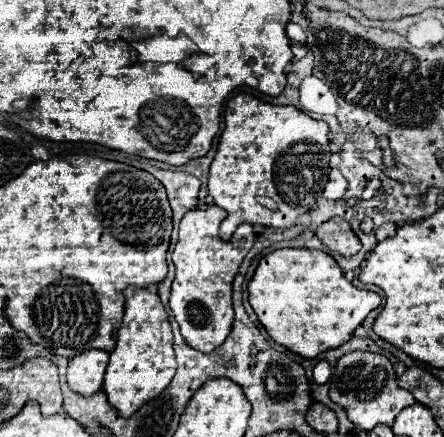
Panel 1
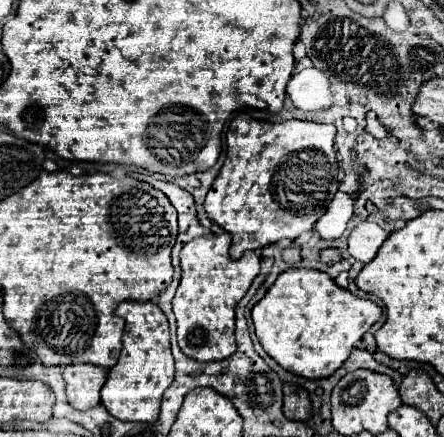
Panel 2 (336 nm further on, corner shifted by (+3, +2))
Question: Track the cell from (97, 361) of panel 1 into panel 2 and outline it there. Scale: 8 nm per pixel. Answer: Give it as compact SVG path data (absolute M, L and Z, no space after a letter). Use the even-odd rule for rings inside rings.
M95 364L63 366L63 380L67 384L69 404L77 410L89 410L99 404L99 392L105 384L107 370Z

